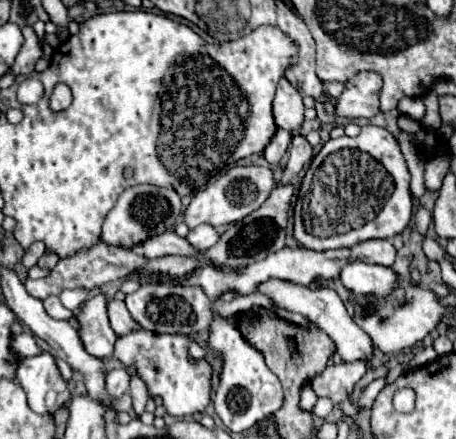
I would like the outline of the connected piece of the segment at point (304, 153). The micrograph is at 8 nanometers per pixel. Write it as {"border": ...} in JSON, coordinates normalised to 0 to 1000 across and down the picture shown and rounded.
{"border":[[[645,305],[640,310],[640,328],[636,328],[636,364],[632,364],[632,378],[623,387],[618,415],[623,419],[640,415],[640,405],[654,401],[654,392],[662,387],[662,378],[675,374],[684,364],[684,355],[689,355],[689,342],[675,328],[675,319],[667,310],[658,310],[658,305]]]}

